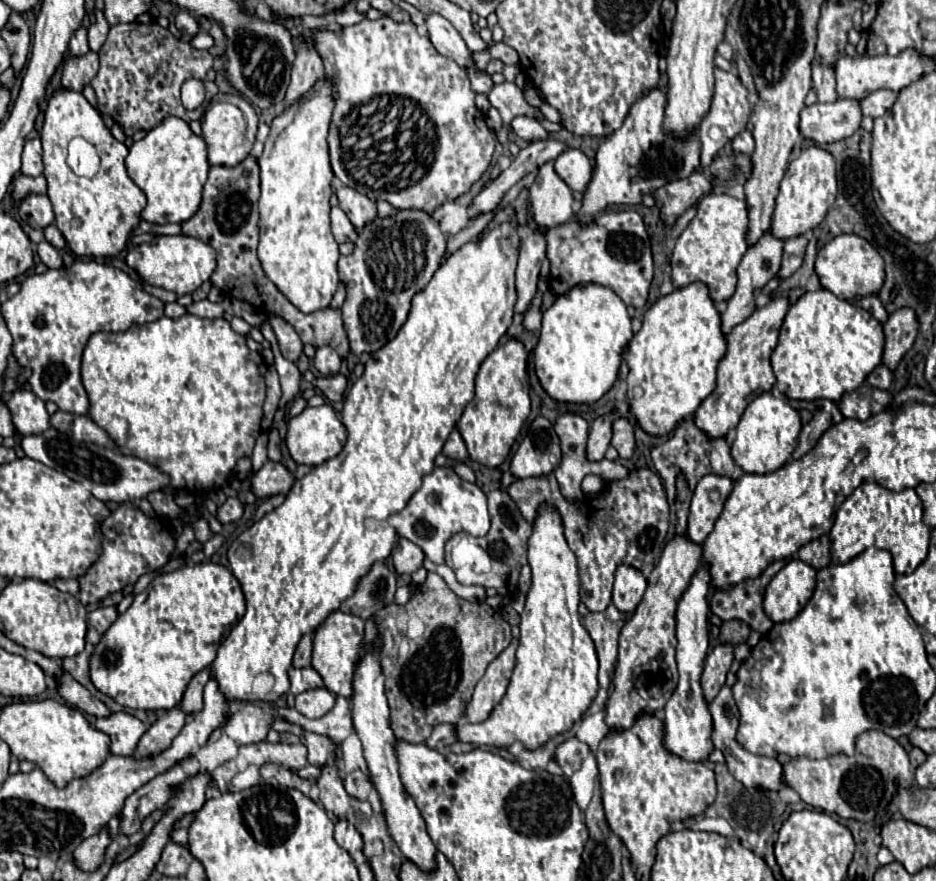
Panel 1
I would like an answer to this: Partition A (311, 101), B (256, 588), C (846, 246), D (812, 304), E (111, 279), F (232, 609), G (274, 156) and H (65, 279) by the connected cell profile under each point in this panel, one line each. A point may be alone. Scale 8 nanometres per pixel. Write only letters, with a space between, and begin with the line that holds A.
A G
B
C
D
E H
F

